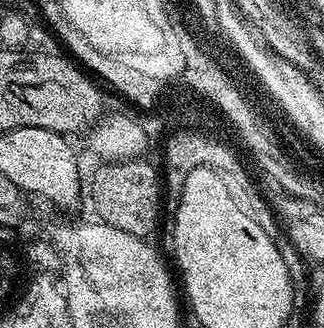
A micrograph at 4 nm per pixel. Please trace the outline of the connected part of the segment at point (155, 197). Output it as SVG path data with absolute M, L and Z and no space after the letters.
M144 157L133 158L125 162L106 161L98 165L93 174L93 206L97 209L96 217L106 222L111 228L119 228L119 232L131 232L137 238L145 238L157 226L157 217L163 214L163 178L151 163Z

